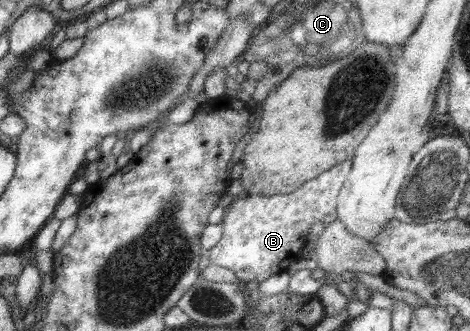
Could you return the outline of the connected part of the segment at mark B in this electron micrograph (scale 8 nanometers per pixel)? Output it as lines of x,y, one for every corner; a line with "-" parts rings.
345,159
285,194
235,196
222,214
221,239
205,252
209,264
229,269
240,283
251,280
260,283
272,274
285,272
291,262
302,259
311,225
315,222
325,225
336,219
337,195
350,165
350,160

